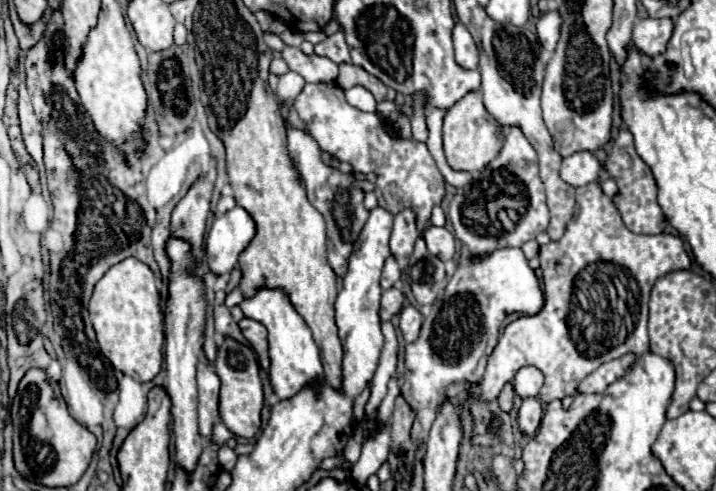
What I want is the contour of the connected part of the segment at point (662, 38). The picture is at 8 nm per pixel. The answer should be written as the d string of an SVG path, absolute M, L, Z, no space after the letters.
M646 18L634 26L632 42L640 48L642 54L654 58L666 50L672 30L674 30L674 24L670 18L660 18L660 20Z

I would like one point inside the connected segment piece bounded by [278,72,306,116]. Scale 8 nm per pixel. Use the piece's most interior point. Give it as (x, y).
(290, 84)

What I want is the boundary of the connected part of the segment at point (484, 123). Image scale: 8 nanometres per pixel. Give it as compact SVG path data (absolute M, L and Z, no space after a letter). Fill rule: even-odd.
M468 92L460 104L454 104L444 116L444 152L446 160L454 170L476 172L484 170L488 162L492 162L504 144L502 126L496 118L484 108L482 92Z

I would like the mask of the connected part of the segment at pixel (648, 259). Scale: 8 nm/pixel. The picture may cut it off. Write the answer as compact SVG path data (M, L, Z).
M600 180L576 188L576 212L578 214L572 218L572 222L564 232L566 240L562 236L556 242L540 246L538 258L544 276L544 308L534 316L520 316L512 320L504 328L496 348L492 350L492 356L488 358L486 372L480 384L472 384L468 396L474 396L480 402L494 402L502 386L506 382L512 382L514 374L522 366L536 366L544 374L540 400L552 402L556 398L564 398L576 392L578 384L600 364L620 358L622 354L628 352L646 354L650 350L646 328L650 290L660 276L666 276L676 270L688 270L692 264L682 238L666 232L654 236L630 232L624 226L612 198L608 198L602 192Z

